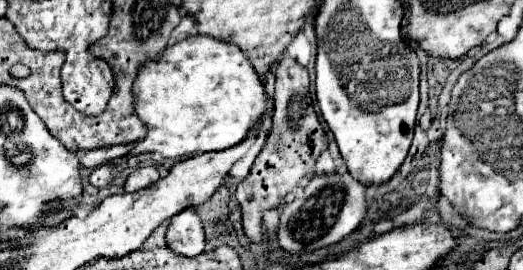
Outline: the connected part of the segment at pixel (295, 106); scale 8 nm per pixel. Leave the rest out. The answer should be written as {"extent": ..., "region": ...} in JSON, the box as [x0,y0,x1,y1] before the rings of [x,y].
{"extent":[236,57,328,243],"region":[[[284,57],[276,65],[276,93],[274,93],[274,123],[266,139],[264,149],[258,153],[248,177],[238,183],[236,199],[242,209],[244,233],[252,243],[262,243],[262,223],[264,213],[270,209],[280,209],[282,199],[298,187],[298,183],[314,169],[316,159],[328,149],[328,137],[322,129],[310,99],[308,71],[294,59]]]}

